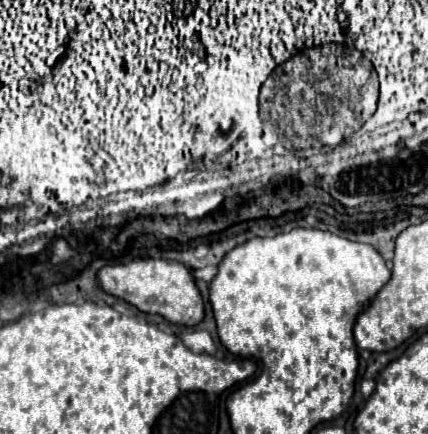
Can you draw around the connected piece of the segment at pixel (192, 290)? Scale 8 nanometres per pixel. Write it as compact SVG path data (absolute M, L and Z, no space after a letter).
M139 257L131 264L105 266L99 272L99 284L105 292L123 298L141 312L161 314L165 320L183 326L197 326L205 318L205 304L195 284L191 268L178 261L162 258Z

